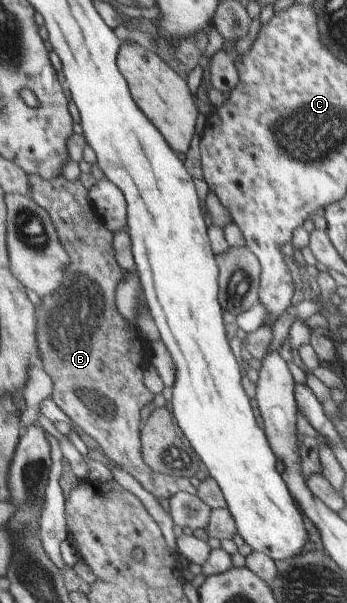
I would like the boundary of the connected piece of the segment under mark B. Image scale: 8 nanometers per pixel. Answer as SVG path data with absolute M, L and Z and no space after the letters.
M27 175L27 183L27 196L48 213L60 245L70 254L60 292L44 298L44 308L39 312L44 320L48 348L52 350L50 360L50 354L44 358L46 350L39 348L42 368L53 385L51 399L67 416L68 422L88 434L115 465L128 472L156 499L170 499L180 491L194 495L194 487L186 477L154 473L142 457L138 429L140 410L153 398L142 383L150 349L148 342L139 338L116 308L115 289L124 274L116 264L111 233L96 217L88 191L78 179L68 182L57 177L43 181L35 175Z

